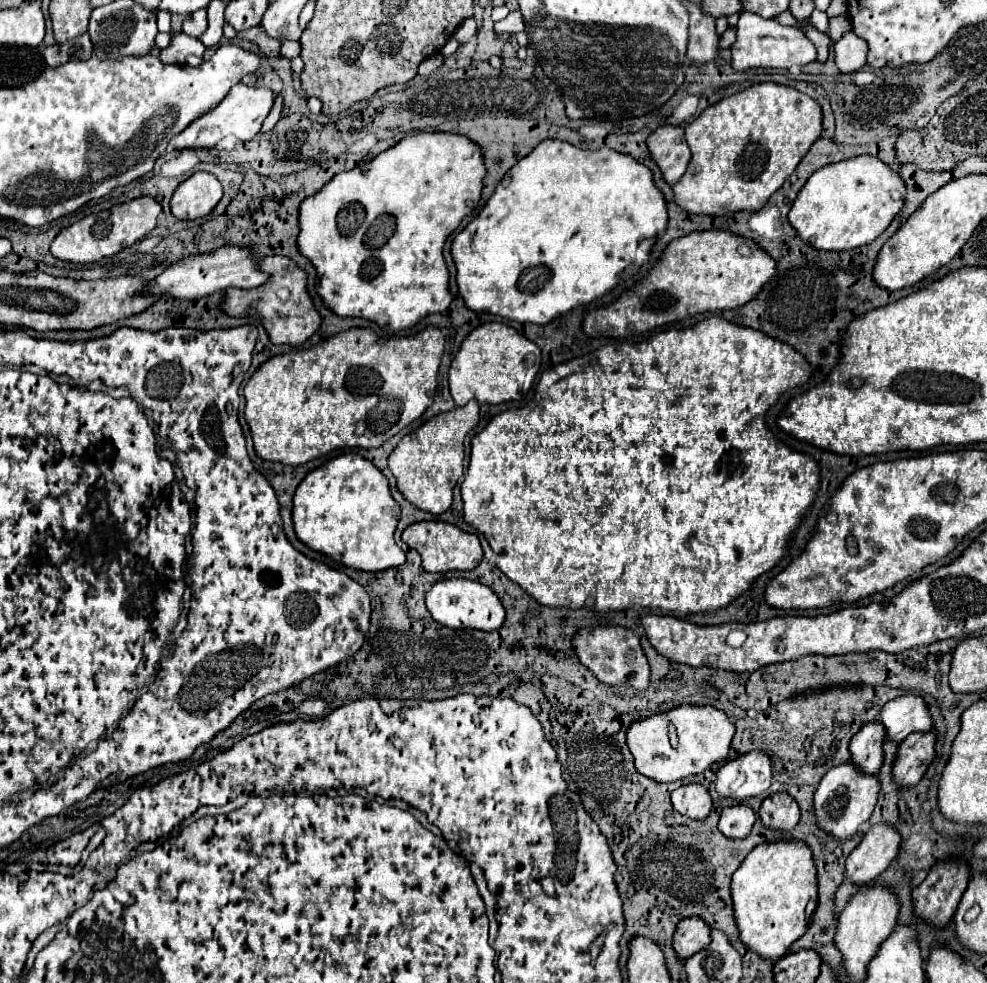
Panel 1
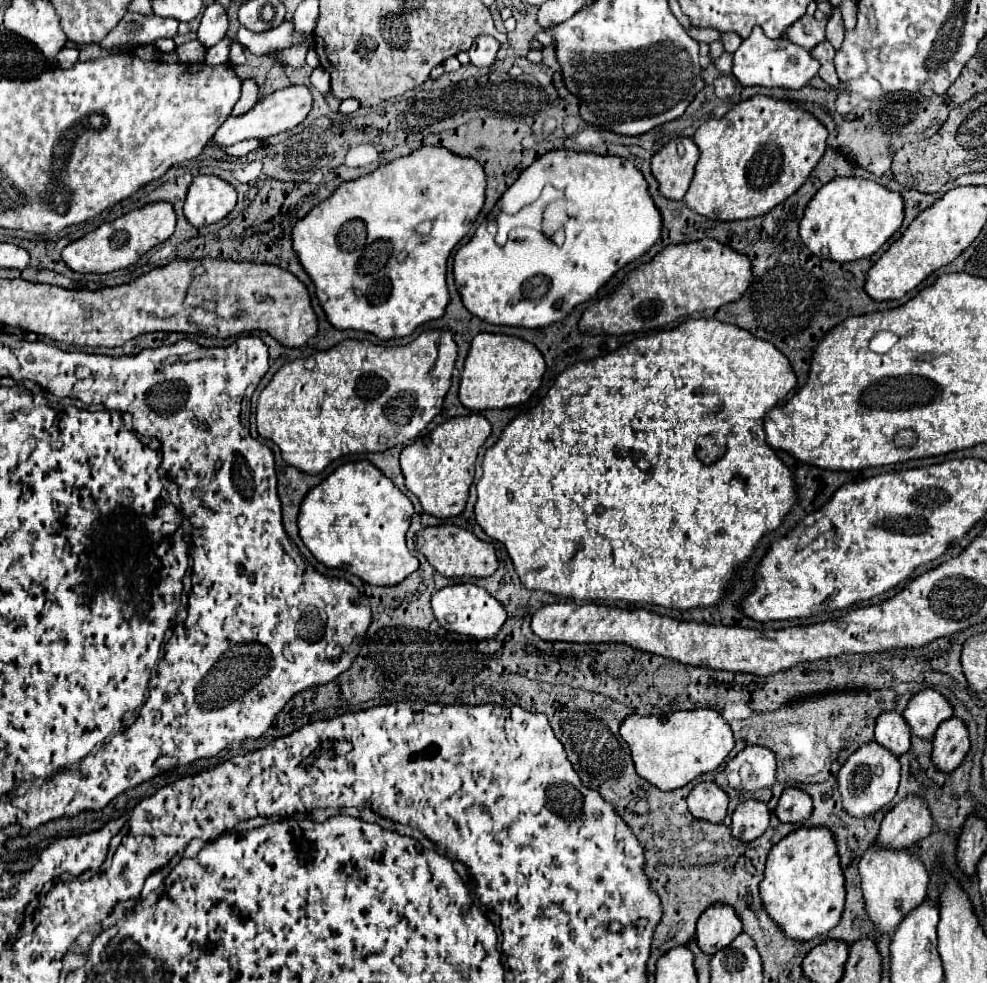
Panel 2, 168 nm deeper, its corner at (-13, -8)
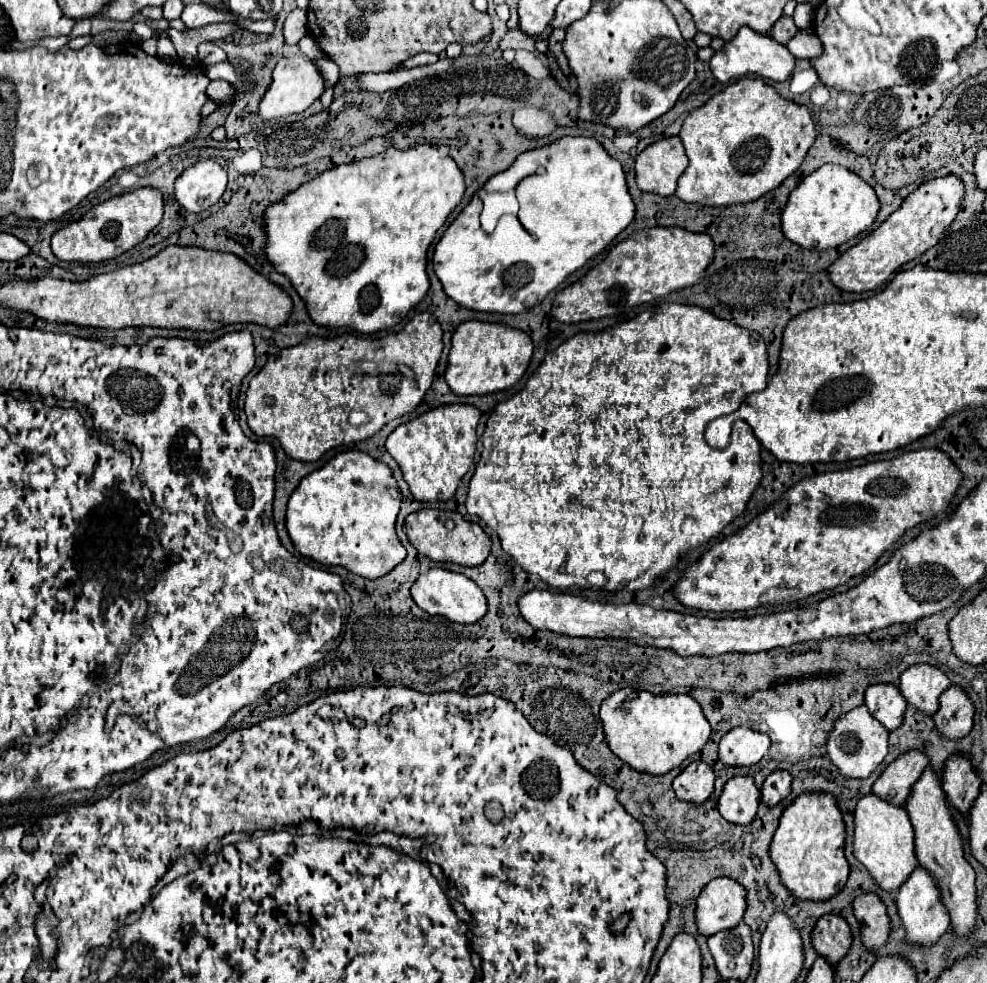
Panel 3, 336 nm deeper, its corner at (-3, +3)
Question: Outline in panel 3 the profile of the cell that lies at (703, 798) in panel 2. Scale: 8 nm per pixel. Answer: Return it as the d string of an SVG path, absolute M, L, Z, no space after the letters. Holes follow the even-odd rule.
M694 761L682 769L682 773L672 781L674 793L688 803L704 803L714 791L714 771L704 761Z

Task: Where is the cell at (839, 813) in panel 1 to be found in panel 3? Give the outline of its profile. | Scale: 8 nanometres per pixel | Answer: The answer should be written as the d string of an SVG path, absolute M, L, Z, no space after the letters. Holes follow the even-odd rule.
M866 705L854 707L836 719L832 731L826 737L826 753L844 777L866 779L888 753L888 729L870 715Z

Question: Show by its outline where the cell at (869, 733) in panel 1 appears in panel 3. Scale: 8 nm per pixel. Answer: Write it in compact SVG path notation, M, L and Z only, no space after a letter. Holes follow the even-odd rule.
M876 683L866 689L866 707L888 731L900 727L906 705L904 695L894 683Z

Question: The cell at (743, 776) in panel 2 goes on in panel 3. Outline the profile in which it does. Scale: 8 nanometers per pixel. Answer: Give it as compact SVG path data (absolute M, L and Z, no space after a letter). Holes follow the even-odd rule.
M734 727L720 739L720 759L726 765L754 765L768 753L768 749L770 737L748 727Z

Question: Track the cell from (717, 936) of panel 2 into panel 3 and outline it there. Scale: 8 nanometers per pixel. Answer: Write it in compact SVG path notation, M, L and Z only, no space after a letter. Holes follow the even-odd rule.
M718 877L710 881L696 907L698 931L706 937L722 929L732 929L742 921L746 911L746 889L732 877Z

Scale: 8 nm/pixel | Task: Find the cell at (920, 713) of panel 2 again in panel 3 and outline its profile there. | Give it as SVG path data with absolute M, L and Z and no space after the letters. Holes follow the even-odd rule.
M920 663L910 665L900 673L900 691L906 697L906 701L914 707L920 707L920 711L928 711L932 715L938 709L938 699L948 689L950 681L944 671L938 667Z

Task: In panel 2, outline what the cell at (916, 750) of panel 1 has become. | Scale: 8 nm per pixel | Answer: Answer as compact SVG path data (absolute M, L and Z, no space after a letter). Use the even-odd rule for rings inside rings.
M950 718L938 726L932 740L932 764L940 772L952 772L960 766L970 750L968 730L958 718Z

